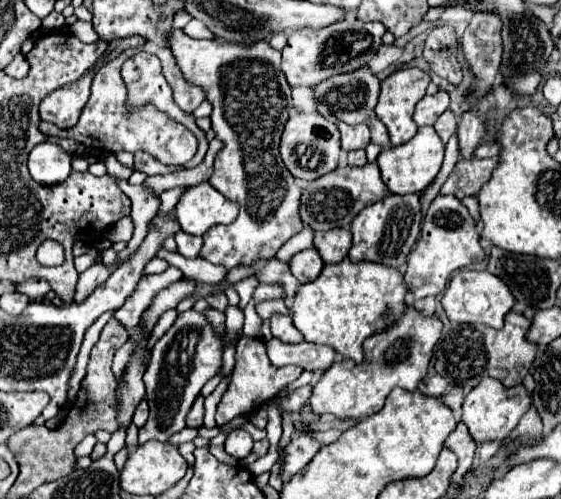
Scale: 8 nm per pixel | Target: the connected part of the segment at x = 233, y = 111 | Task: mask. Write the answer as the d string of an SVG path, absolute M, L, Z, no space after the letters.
M175 28L169 30L167 46L175 56L179 68L183 70L185 78L195 86L201 86L207 94L207 100L213 104L211 122L217 140L223 142L223 148L215 158L215 172L209 182L227 198L239 202L239 216L235 218L235 222L227 226L215 226L207 234L203 234L203 250L199 256L225 268L249 266L259 258L273 258L291 236L303 230L303 222L299 220L301 188L291 176L291 172L285 168L279 154L281 132L289 118L289 110L293 108L291 86L281 72L281 52L271 48L267 42L257 42L251 48L243 48L239 44L215 44L213 40L195 40L189 38L183 30Z

